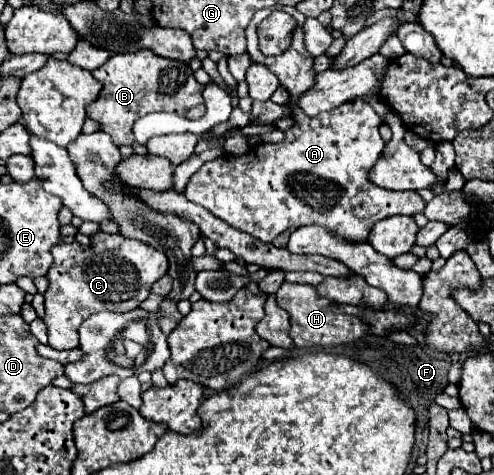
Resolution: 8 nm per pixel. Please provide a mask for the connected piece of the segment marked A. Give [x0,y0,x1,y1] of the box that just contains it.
[185,97,425,242]

